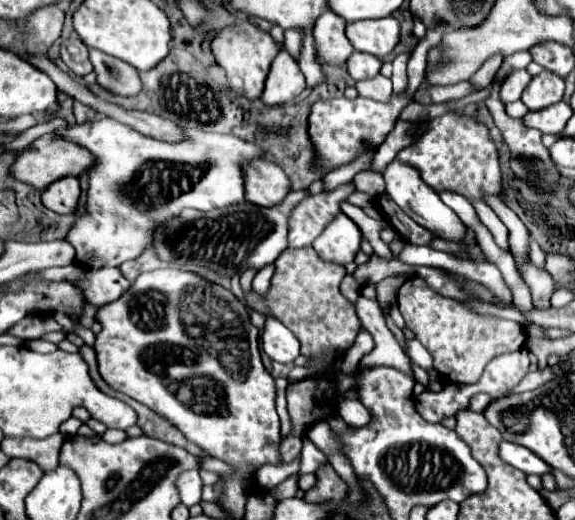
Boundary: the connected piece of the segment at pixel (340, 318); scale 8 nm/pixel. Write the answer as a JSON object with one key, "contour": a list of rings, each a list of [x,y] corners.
{"contour":[[[310,246],[300,248],[300,250],[286,248],[276,260],[276,272],[270,280],[270,290],[264,296],[250,290],[244,294],[244,300],[246,300],[246,306],[250,306],[252,310],[258,310],[264,316],[276,316],[284,326],[288,326],[298,336],[298,340],[302,344],[302,354],[312,358],[308,362],[308,368],[320,370],[320,368],[332,364],[336,358],[340,358],[354,344],[354,340],[362,328],[362,324],[356,316],[354,304],[340,294],[340,282],[344,276],[346,276],[344,266],[338,266],[334,262],[324,262]]]}

